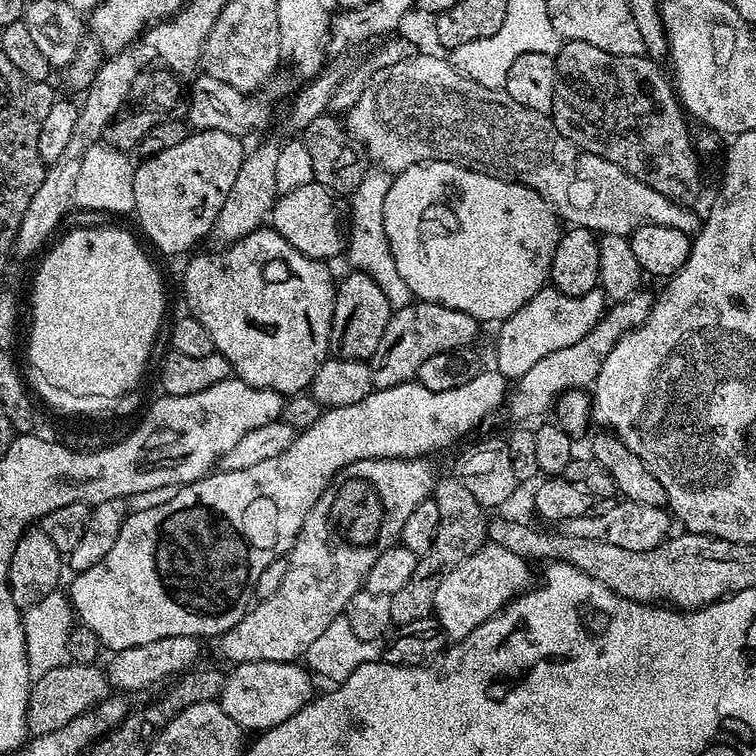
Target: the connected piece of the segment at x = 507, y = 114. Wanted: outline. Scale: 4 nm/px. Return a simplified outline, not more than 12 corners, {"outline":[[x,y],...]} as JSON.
{"outline":[[413,54],[346,131],[390,173],[441,160],[631,237],[701,217],[551,115]]}

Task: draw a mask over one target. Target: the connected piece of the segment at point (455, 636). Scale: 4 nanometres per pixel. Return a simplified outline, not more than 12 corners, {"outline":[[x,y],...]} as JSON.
{"outline":[[491,542],[441,576],[452,642],[529,587],[525,557]]}

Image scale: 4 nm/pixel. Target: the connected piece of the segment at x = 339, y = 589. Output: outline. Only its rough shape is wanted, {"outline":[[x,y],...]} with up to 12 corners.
{"outline":[[359,460],[327,481],[286,575],[218,637],[293,662],[361,591],[438,471]]}

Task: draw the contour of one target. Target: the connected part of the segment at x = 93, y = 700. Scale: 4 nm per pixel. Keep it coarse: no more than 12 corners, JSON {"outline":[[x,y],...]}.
{"outline":[[69,662],[32,681],[26,726],[32,736],[110,695],[108,673]]}

